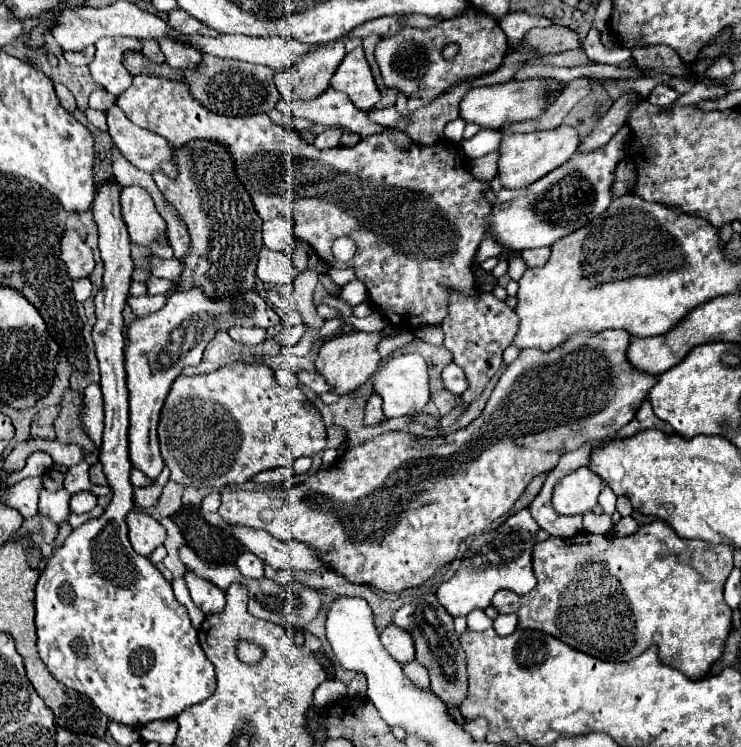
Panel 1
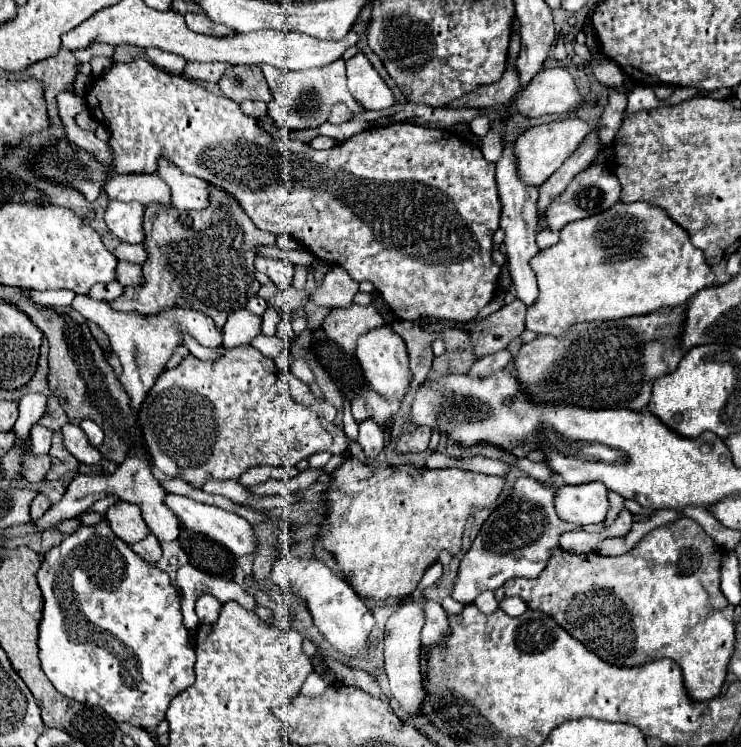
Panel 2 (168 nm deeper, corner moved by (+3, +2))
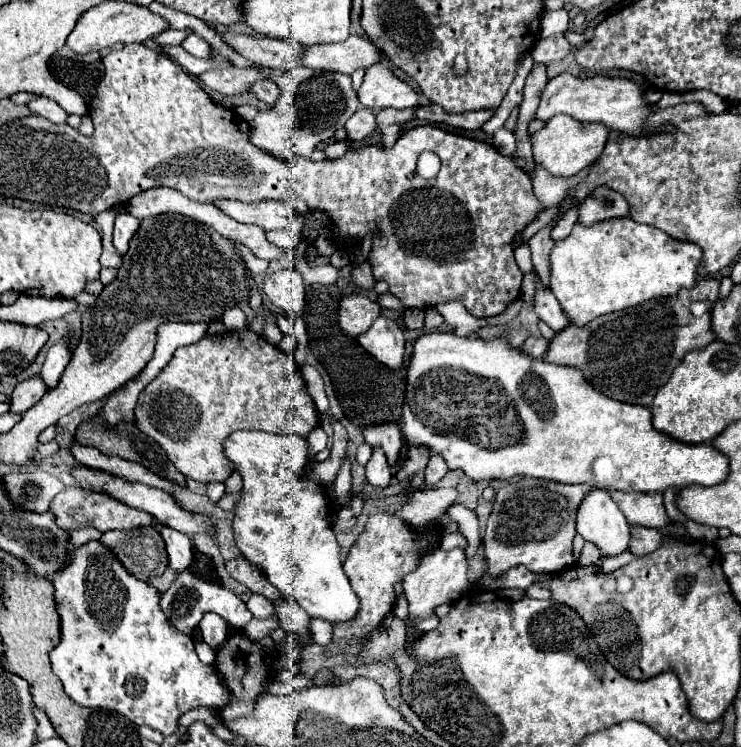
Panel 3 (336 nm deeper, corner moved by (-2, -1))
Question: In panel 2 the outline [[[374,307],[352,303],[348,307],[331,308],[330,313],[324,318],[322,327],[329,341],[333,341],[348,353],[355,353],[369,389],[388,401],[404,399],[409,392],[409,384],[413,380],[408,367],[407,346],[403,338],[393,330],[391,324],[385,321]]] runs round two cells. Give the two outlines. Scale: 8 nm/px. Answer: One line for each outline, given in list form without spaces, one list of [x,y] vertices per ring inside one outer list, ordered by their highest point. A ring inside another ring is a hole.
[[[352,303],[348,307],[331,308],[322,324],[329,341],[348,353],[355,353],[359,336],[389,324],[374,307]]]
[[[389,323],[363,333],[355,345],[356,359],[361,364],[367,386],[388,401],[404,399],[409,392],[409,384],[413,380],[413,375],[408,367],[409,353],[405,341],[402,339]]]

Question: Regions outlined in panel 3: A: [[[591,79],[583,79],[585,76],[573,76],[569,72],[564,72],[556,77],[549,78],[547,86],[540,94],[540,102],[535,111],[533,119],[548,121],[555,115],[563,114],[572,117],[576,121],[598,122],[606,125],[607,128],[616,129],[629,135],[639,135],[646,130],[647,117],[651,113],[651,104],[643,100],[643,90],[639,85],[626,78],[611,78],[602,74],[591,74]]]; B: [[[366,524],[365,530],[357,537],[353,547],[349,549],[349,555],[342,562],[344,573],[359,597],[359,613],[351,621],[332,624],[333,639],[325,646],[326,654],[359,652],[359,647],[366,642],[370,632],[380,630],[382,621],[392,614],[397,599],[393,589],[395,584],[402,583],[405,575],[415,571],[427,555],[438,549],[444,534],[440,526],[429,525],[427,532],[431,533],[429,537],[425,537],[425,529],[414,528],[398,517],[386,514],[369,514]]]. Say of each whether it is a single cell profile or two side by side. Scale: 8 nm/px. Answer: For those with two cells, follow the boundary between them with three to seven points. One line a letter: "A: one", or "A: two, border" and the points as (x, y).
A: one
B: one

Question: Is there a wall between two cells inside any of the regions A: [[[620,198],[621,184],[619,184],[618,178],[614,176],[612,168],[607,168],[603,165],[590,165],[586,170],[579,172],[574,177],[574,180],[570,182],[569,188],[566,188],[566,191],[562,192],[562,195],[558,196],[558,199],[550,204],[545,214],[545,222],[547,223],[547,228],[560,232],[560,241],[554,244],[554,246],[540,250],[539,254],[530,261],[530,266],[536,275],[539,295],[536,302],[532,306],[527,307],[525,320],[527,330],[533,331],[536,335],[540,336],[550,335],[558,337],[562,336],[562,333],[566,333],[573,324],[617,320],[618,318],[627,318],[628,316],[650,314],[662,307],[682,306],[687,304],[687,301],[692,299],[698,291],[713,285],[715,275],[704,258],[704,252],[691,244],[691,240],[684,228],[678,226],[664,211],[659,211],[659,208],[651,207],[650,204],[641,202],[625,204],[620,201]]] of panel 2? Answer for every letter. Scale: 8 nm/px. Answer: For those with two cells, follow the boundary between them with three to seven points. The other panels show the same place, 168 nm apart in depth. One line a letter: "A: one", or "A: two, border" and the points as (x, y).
A: two, border (619, 201), (600, 213), (572, 221), (559, 231)

